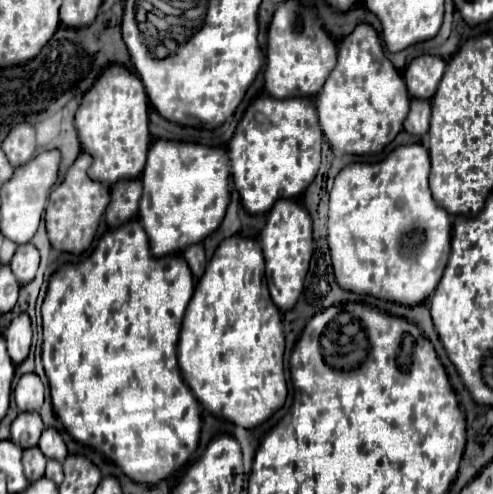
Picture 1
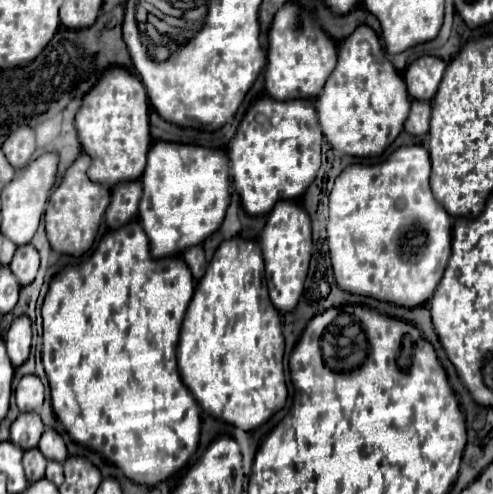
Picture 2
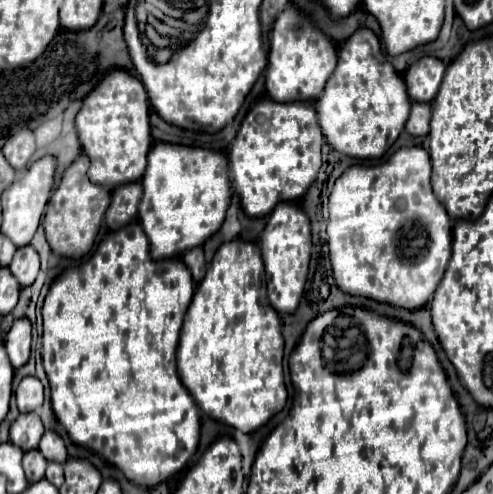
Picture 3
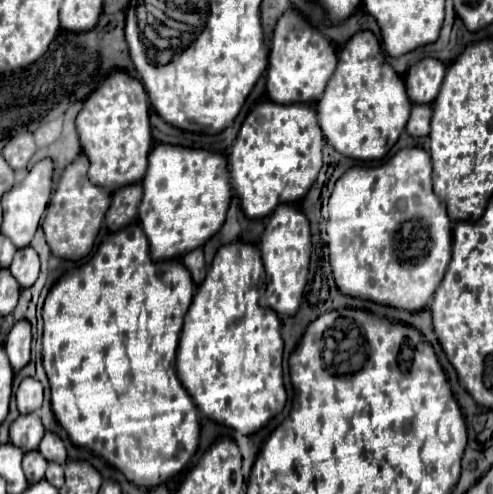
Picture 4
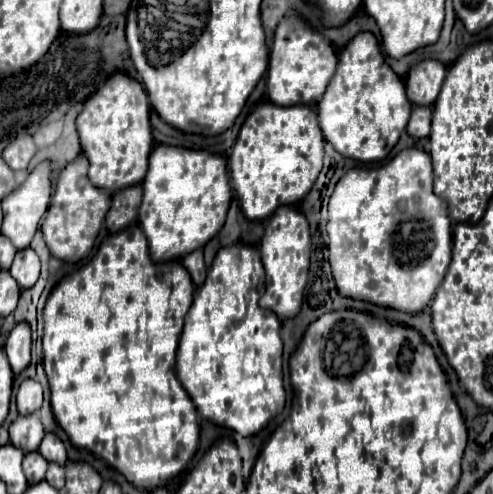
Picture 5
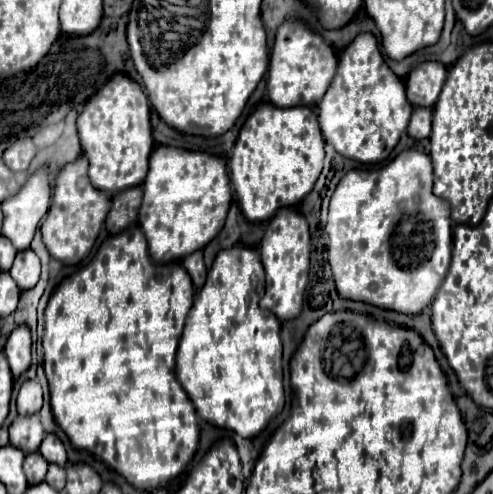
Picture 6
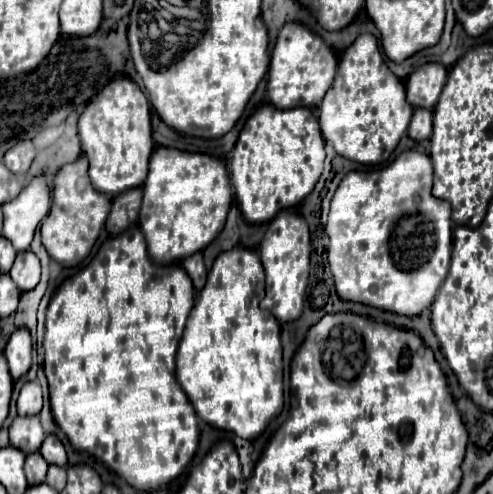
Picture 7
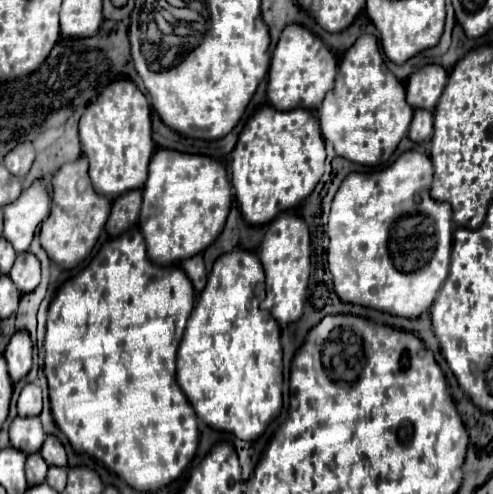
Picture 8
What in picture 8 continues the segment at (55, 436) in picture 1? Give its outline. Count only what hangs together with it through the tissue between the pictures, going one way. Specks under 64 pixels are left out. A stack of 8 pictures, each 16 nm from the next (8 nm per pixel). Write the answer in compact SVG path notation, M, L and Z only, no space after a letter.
M48 436L46 438L40 454L42 454L42 458L46 460L48 466L66 468L66 452L64 452L64 446L60 444L60 440L56 436Z

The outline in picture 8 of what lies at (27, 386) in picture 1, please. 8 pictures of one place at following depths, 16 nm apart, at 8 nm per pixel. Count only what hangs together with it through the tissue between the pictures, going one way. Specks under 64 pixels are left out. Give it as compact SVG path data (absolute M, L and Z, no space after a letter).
M26 384L18 398L18 416L38 416L42 412L42 390L36 384Z

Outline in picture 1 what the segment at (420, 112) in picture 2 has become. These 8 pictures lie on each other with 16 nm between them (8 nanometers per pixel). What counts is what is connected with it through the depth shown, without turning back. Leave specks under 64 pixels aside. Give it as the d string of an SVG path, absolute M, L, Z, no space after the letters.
M412 100L410 114L404 122L404 130L414 136L422 136L428 132L428 124L430 124L430 102Z

